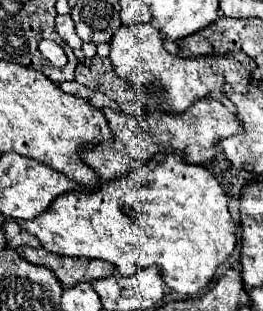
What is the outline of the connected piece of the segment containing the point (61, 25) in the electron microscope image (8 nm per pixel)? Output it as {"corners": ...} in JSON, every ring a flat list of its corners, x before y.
{"corners":[[57,16,55,18,55,30,63,38,63,42,67,42,71,48,81,48,83,46,81,38,75,32,75,22,71,20,71,16]]}

